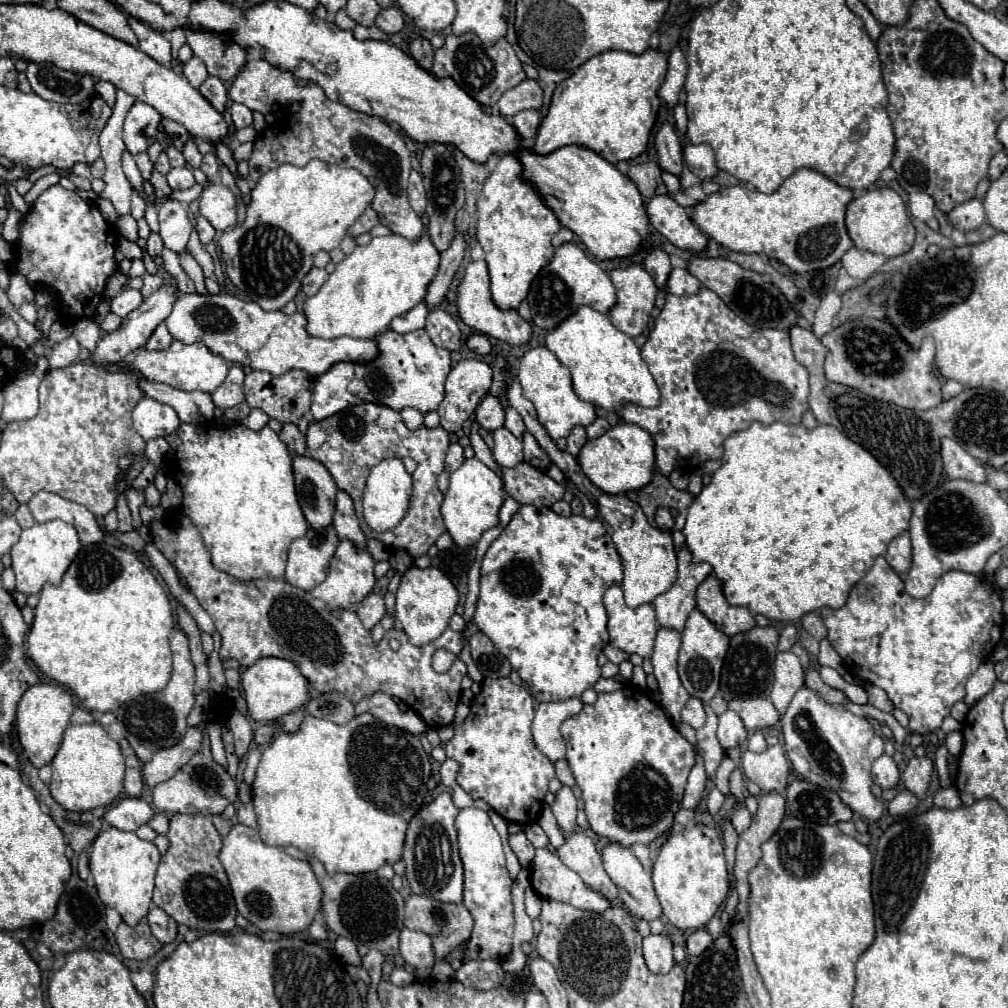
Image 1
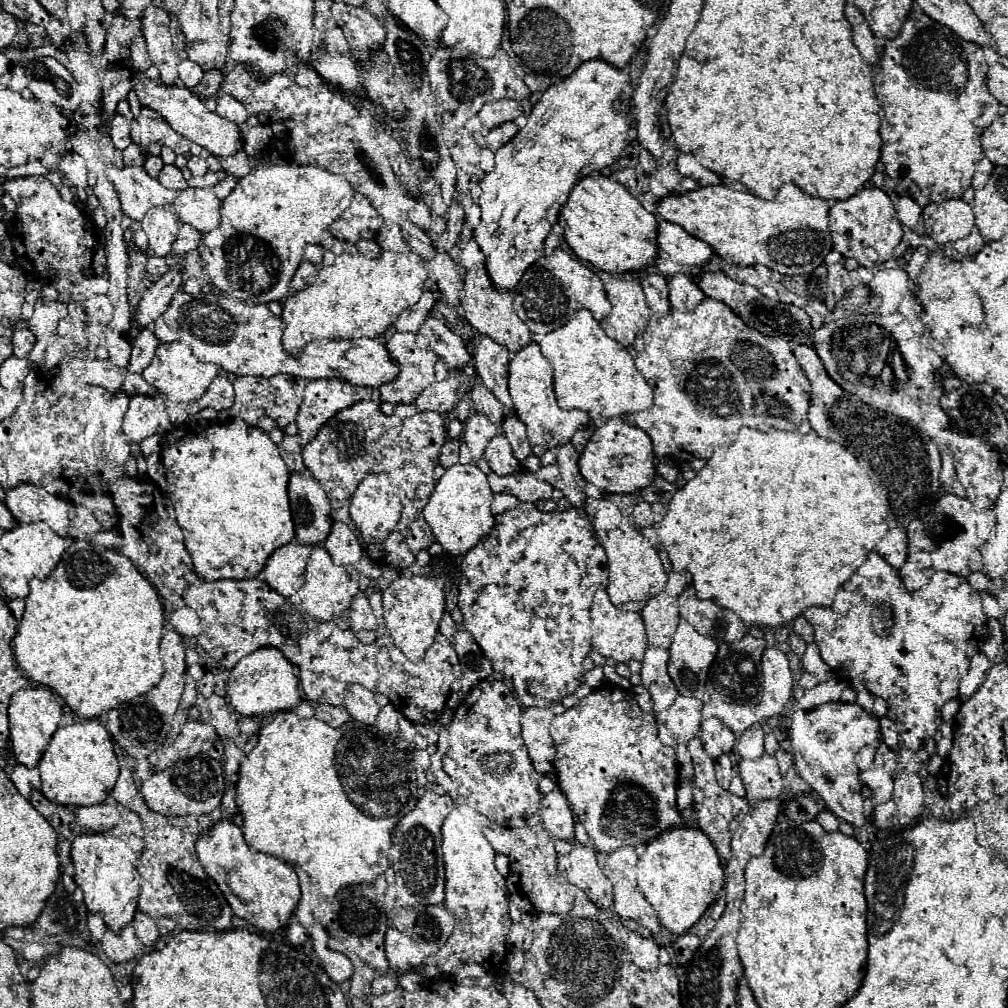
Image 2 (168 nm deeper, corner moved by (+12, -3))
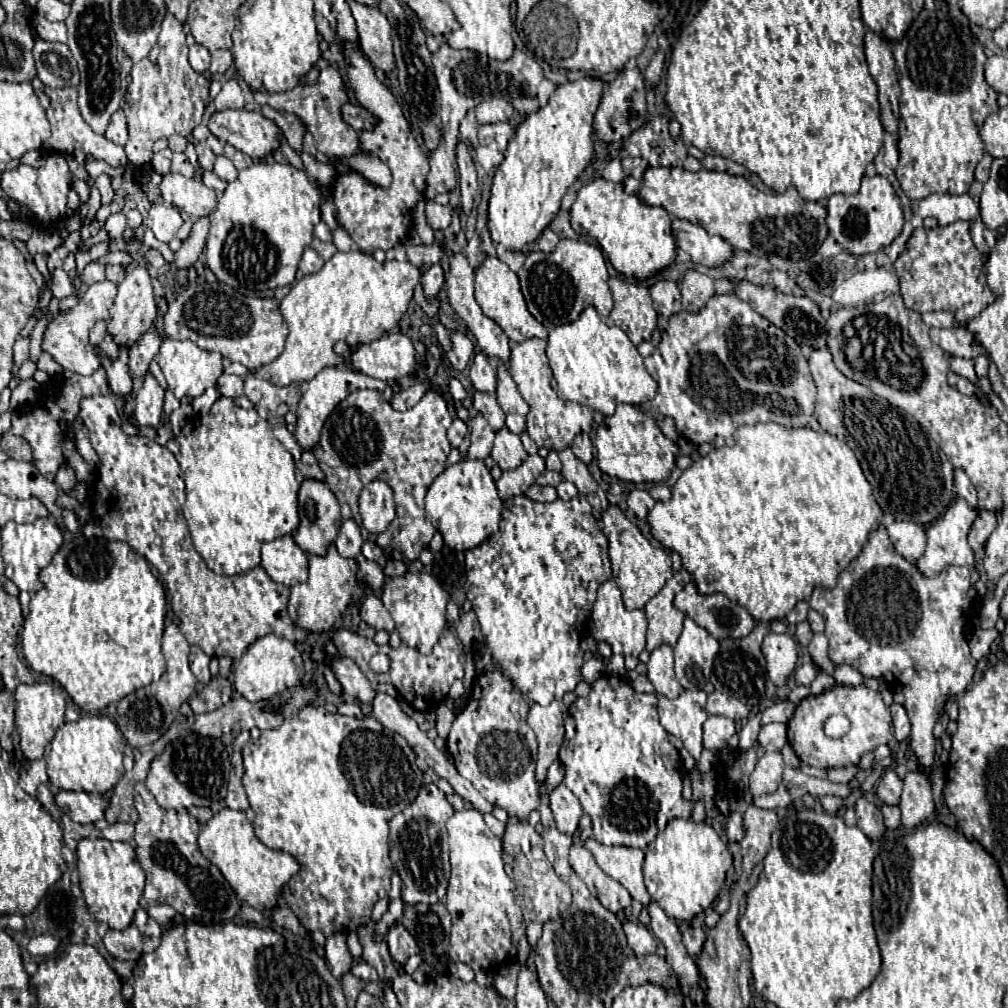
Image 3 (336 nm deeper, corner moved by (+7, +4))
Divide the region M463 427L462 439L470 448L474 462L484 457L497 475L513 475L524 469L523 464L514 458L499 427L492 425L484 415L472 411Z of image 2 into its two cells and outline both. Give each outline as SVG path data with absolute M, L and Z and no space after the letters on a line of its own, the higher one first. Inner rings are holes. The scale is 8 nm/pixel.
M472 411L469 418L464 423L464 431L462 439L470 448L470 454L476 462L483 457L486 445L491 441L492 437L500 432L499 427L492 425L484 415Z
M498 432L486 445L483 457L497 475L513 475L523 470L523 464L514 458L508 441Z

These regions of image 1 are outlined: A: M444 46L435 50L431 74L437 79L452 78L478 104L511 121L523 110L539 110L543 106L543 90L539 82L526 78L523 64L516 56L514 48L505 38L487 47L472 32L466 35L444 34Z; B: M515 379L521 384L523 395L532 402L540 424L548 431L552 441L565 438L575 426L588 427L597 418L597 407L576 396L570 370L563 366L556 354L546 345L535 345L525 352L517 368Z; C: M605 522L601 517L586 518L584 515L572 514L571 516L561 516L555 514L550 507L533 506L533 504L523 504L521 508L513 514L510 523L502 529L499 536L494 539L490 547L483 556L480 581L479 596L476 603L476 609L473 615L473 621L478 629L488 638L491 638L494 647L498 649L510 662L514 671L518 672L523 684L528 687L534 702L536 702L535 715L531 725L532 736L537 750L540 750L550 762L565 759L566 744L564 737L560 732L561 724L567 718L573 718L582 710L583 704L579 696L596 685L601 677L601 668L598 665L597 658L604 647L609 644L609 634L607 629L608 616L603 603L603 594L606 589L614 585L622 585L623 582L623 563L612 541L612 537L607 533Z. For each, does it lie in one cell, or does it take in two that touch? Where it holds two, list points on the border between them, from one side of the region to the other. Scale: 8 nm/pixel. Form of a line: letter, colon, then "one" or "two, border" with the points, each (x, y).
A: two, border (527, 79), (510, 87), (497, 100), (495, 108)
B: one
C: two, border (578, 698), (569, 697), (560, 701), (539, 702), (536, 704)

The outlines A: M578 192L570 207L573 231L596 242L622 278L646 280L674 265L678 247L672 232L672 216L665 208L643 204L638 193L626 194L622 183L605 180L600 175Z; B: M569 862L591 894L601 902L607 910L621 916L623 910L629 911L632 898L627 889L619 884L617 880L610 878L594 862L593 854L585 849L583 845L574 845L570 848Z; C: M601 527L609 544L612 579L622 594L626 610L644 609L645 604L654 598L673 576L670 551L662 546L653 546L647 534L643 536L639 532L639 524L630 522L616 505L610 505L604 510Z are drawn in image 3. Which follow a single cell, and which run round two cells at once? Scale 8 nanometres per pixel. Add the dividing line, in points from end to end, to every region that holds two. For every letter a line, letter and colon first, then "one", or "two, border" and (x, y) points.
A: one
B: one
C: one

